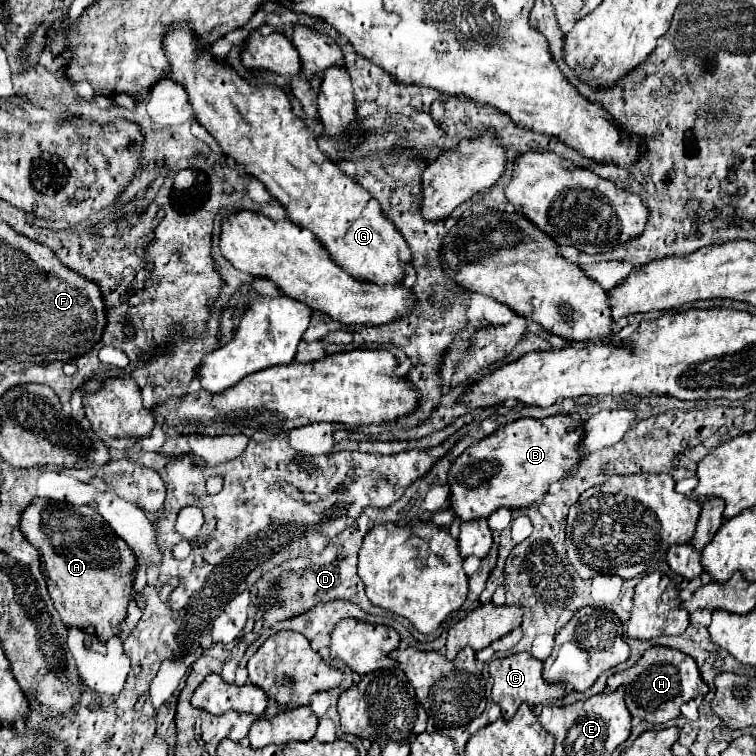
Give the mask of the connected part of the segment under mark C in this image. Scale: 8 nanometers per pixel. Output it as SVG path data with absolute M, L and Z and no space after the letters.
M525 652L507 656L507 658L499 658L489 664L489 674L493 678L491 698L495 704L499 704L503 720L511 720L511 716L517 712L517 708L523 702L527 702L529 708L535 708L537 704L543 704L543 702L561 700L567 694L565 684L545 684L545 680L541 678L541 672L543 672L543 662L539 662L537 658L533 658L531 654L525 654Z

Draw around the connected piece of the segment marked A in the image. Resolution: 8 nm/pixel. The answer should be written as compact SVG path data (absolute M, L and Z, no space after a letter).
M37 498L21 514L21 532L39 550L47 590L63 624L79 630L93 626L101 642L119 638L127 608L137 600L133 590L137 560L125 540L101 520L101 514L91 506L55 504Z

